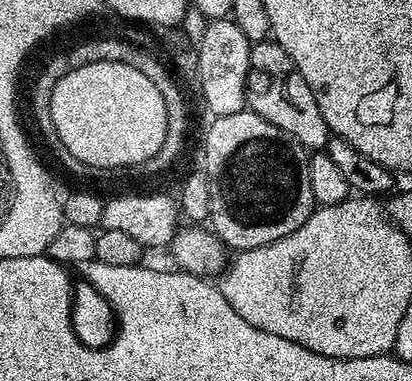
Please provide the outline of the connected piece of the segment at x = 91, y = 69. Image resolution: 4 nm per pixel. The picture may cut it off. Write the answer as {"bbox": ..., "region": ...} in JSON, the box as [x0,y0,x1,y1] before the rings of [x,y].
{"bbox":[50,60,167,171],"region":[[[88,60],[84,63],[74,64],[72,69],[55,83],[54,89],[51,91],[50,115],[51,121],[54,123],[54,129],[58,133],[59,139],[62,140],[64,147],[67,147],[76,159],[85,164],[94,165],[99,171],[117,169],[120,165],[144,166],[159,151],[159,147],[163,144],[164,132],[167,131],[167,107],[163,103],[162,95],[159,95],[159,87],[155,87],[155,83],[151,83],[151,79],[147,79],[147,75],[143,75],[143,71],[135,71],[135,67],[131,67],[122,61]]]}

